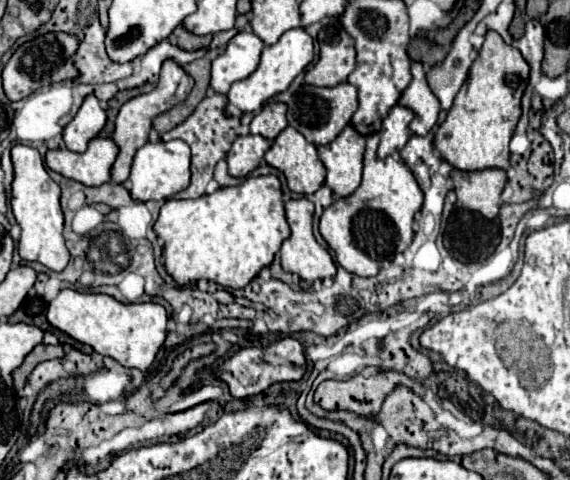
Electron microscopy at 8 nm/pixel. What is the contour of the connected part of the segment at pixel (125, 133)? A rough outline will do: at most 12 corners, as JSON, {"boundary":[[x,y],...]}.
{"boundary":[[166,60],[160,82],[116,116],[118,158],[110,182],[124,184],[152,118],[188,96],[194,80]]}

